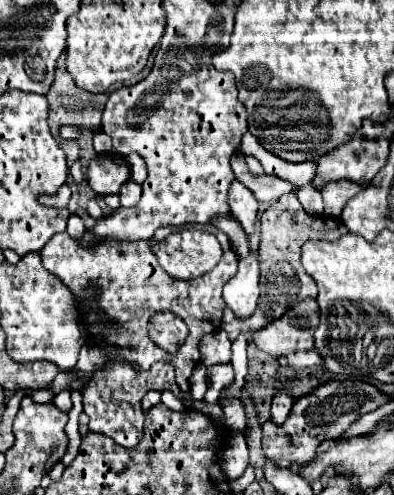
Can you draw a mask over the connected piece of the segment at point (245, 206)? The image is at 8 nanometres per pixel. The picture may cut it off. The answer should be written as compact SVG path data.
M234 180L228 194L228 206L230 206L230 218L240 224L246 236L250 236L254 232L258 216L258 202L252 196L252 192L248 192L248 188L244 188L240 182Z

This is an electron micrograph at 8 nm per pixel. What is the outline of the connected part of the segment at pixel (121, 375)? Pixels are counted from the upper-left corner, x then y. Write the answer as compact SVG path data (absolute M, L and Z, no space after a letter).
M158 362L148 372L136 372L136 368L128 368L128 364L106 364L104 370L94 372L92 388L88 388L88 392L84 392L82 396L84 412L90 416L88 428L112 438L120 446L136 446L144 432L144 414L140 408L140 400L148 390L170 390L178 398L182 398L180 392L176 392L174 368L168 362Z

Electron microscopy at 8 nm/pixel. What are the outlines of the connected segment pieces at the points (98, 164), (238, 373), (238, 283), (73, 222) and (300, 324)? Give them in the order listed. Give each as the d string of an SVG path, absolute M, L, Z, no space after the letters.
M98 154L94 160L90 160L86 170L86 184L98 194L118 194L120 186L130 180L130 168L124 156L120 154Z
M243 333L232 342L231 364L235 372L235 379L233 384L222 390L221 396L223 397L234 397L245 384L245 377L248 374L247 343L248 340Z
M250 252L246 258L240 260L238 272L224 286L224 300L238 318L248 318L254 314L260 296L258 280L260 280L258 254Z
M70 216L68 218L68 234L74 238L74 240L80 240L82 236L84 236L84 222L82 222L82 218L80 216Z
M308 298L290 308L284 316L270 322L266 328L252 332L250 340L266 354L278 358L298 350L314 348L314 330L318 324L316 300Z

